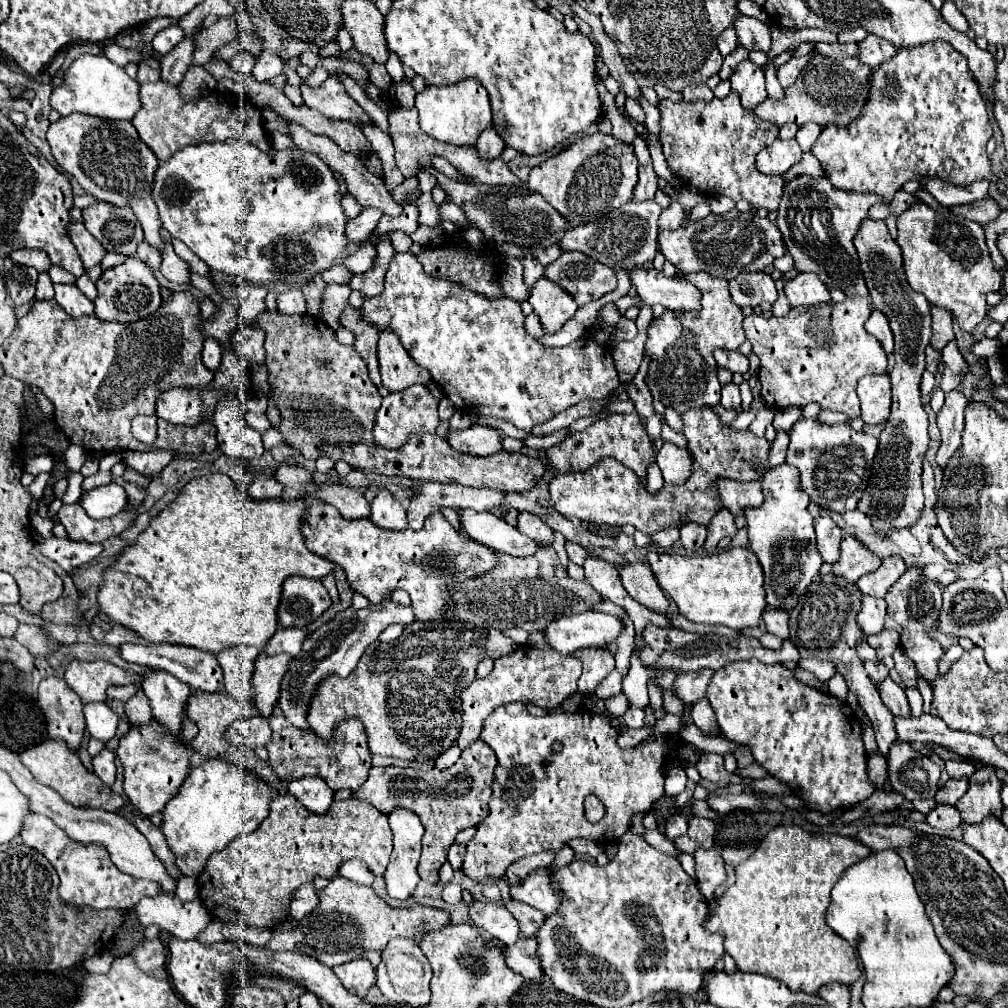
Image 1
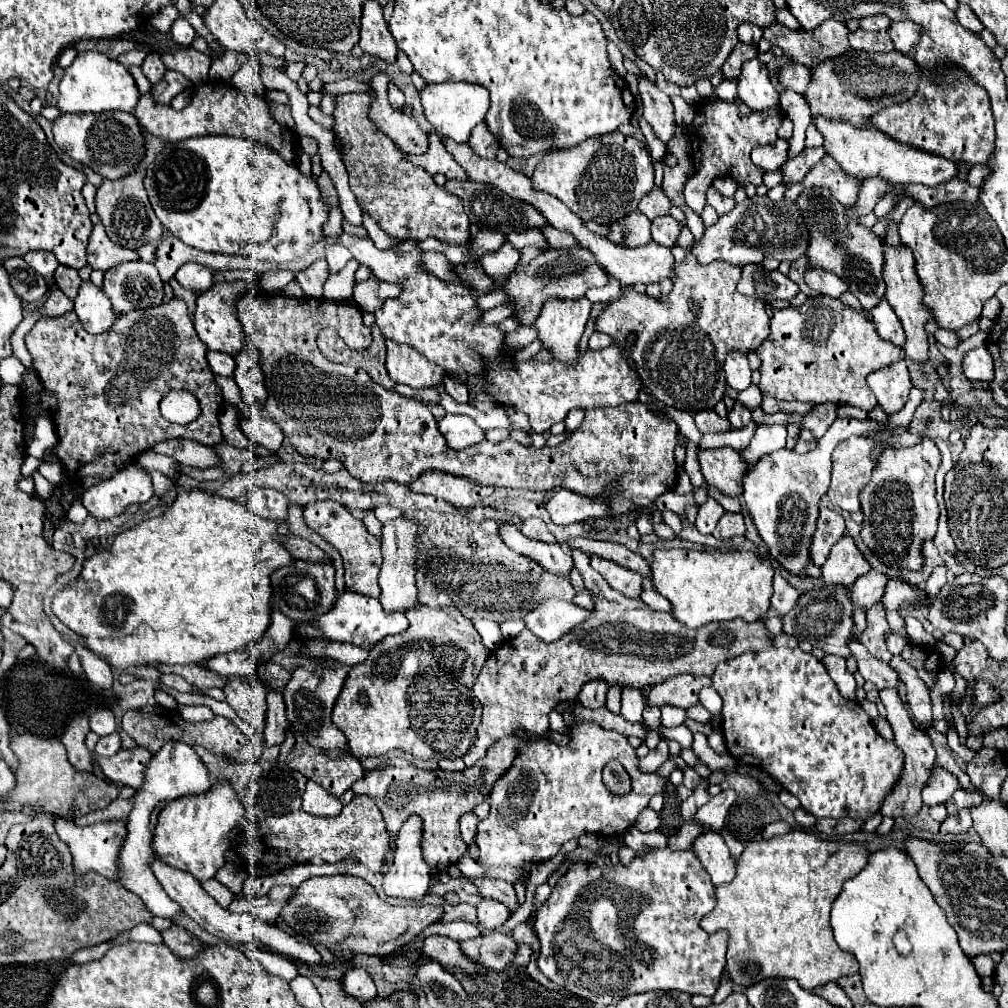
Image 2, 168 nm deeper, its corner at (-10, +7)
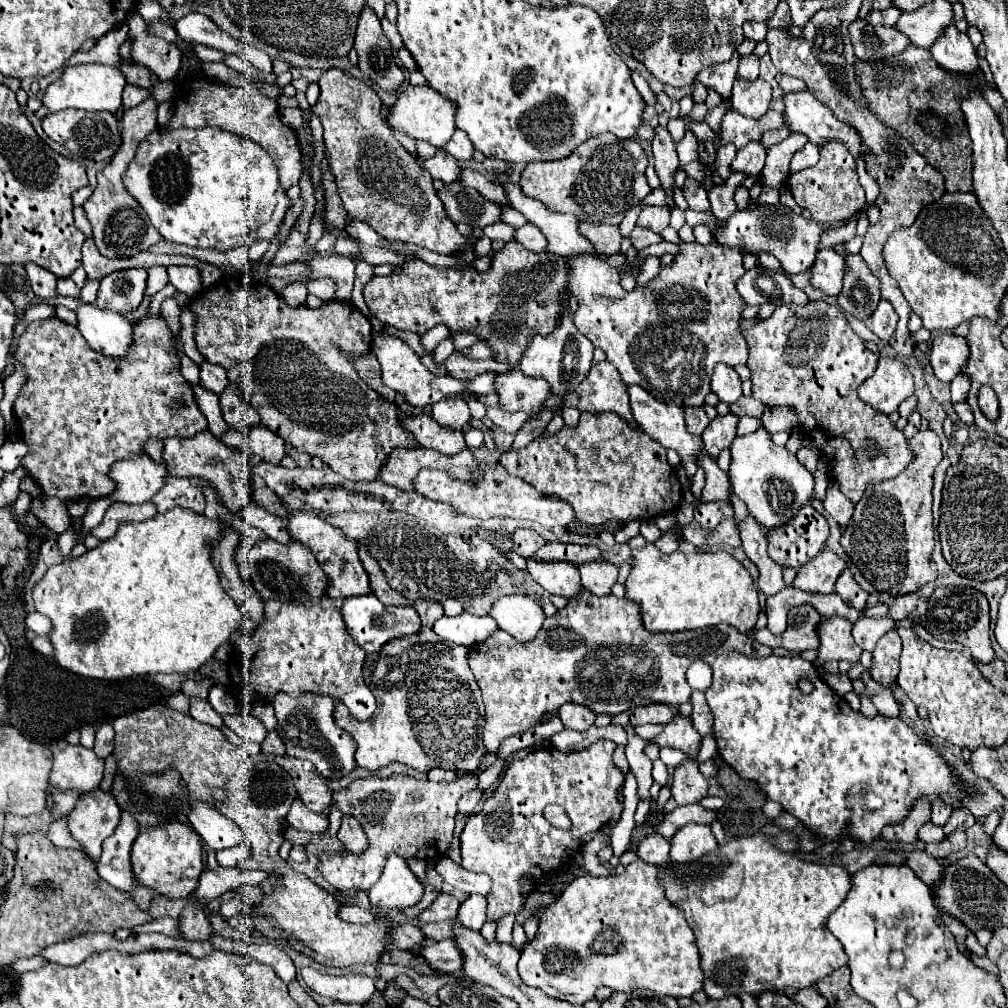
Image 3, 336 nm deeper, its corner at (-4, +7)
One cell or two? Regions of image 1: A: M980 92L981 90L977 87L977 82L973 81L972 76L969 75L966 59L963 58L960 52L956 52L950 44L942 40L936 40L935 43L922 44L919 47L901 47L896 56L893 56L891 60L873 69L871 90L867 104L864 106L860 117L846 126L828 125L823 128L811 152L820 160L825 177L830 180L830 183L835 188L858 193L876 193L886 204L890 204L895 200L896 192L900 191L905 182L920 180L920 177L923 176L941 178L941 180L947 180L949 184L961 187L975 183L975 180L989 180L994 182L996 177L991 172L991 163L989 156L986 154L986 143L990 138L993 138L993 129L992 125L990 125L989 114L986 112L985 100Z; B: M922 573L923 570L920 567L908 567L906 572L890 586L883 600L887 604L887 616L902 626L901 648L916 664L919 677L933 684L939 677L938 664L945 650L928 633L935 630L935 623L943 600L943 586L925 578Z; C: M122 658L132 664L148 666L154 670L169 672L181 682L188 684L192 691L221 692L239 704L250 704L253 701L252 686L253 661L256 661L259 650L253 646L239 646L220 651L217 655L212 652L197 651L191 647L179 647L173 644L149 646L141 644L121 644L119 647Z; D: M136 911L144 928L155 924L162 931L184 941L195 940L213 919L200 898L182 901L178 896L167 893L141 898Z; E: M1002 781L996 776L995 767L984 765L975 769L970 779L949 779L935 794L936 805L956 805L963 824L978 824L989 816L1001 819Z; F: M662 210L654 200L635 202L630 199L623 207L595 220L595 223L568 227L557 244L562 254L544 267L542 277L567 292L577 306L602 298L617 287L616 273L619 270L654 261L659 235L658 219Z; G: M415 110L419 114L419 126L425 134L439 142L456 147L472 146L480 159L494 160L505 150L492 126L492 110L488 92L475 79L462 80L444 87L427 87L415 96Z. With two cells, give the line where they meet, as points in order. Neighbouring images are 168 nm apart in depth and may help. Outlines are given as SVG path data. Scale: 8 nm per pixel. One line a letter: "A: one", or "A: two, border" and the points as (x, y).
A: one
B: one
C: two, border (217, 655), (216, 659), (222, 671), (223, 690)
D: one
E: two, border (969, 779), (967, 789), (955, 804)
F: two, border (562, 253), (568, 250), (577, 250), (607, 264), (615, 273)
G: two, border (490, 128), (486, 127), (476, 137), (475, 144), (472, 146)

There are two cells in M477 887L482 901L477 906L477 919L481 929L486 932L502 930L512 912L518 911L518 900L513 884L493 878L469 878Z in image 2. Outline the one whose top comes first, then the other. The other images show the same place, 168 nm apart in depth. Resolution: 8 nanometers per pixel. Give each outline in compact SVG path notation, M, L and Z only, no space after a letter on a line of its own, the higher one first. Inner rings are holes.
M487 877L469 878L468 880L478 888L482 898L492 898L506 905L511 912L518 911L518 907L521 906L513 884L507 881Z
M482 898L477 906L478 923L486 932L504 929L504 923L512 917L512 914L506 905L492 898Z

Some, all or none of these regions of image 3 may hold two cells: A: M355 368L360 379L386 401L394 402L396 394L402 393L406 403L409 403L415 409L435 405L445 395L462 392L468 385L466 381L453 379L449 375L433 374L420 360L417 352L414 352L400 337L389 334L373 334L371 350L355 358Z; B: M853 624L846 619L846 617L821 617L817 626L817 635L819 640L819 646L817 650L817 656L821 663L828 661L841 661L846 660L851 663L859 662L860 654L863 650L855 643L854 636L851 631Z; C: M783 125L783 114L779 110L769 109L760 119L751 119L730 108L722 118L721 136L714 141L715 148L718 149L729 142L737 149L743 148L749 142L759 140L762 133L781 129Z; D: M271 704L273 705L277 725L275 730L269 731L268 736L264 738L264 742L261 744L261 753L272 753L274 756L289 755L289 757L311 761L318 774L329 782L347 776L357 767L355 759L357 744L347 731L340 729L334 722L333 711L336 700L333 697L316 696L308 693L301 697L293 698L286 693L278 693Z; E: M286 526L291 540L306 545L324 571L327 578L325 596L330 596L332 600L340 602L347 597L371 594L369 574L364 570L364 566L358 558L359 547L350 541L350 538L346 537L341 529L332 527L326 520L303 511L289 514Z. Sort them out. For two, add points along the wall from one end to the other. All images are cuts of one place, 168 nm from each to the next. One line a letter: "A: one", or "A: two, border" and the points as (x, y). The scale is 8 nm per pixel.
A: two, border (371, 349), (379, 362), (381, 380), (396, 393)
B: one
C: one
D: two, border (275, 729), (276, 735), (284, 746), (285, 754)
E: one

